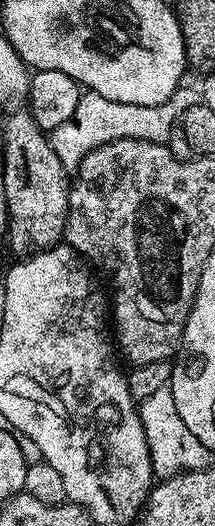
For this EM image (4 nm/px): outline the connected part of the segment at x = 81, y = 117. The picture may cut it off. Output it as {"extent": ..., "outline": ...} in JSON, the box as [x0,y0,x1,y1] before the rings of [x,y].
{"extent":[50,91,177,173],"outline":[[[86,91],[81,94],[71,119],[61,127],[51,130],[50,140],[55,154],[63,161],[64,169],[69,173],[74,173],[79,170],[80,163],[92,149],[96,149],[97,146],[107,141],[108,135],[167,144],[170,141],[172,129],[175,129],[177,123],[175,117],[160,117],[160,105],[142,107],[138,104],[122,104],[108,100],[97,93]]]}

